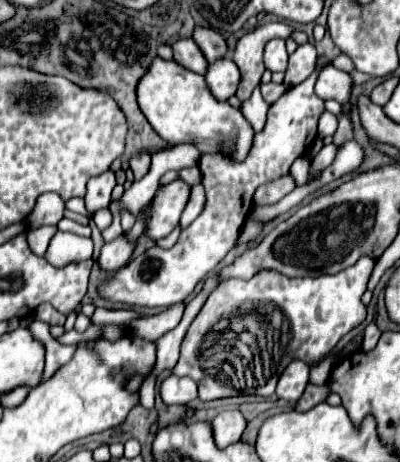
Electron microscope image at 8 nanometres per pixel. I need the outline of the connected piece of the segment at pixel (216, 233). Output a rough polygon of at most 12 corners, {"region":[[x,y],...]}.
{"region":[[314,71],[270,105],[244,163],[200,157],[206,207],[102,297],[172,307],[234,247],[256,189],[318,133]]}

